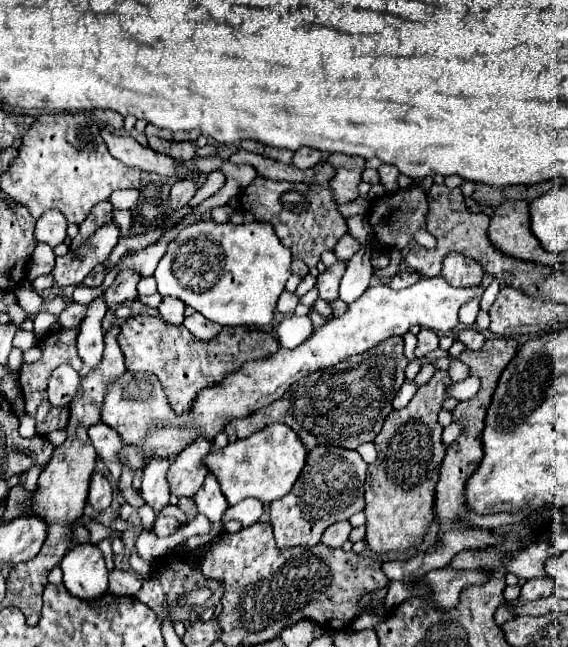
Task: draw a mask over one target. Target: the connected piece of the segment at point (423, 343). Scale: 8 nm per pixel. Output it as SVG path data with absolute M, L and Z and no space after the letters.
M422 329L418 333L418 345L416 345L416 357L426 357L428 353L438 349L438 335L430 329Z

